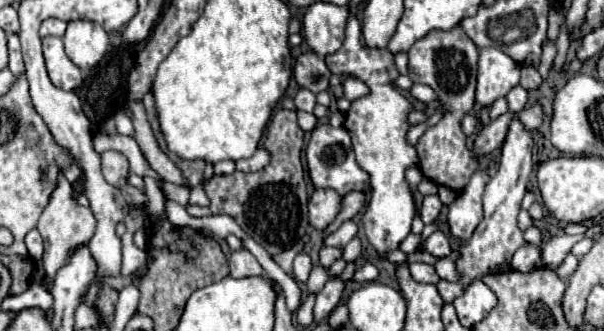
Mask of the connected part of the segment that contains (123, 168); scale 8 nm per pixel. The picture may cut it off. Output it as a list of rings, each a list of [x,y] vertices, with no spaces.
[[[105,151],[101,154],[101,169],[105,180],[114,187],[123,187],[129,173],[129,161],[119,151]]]

